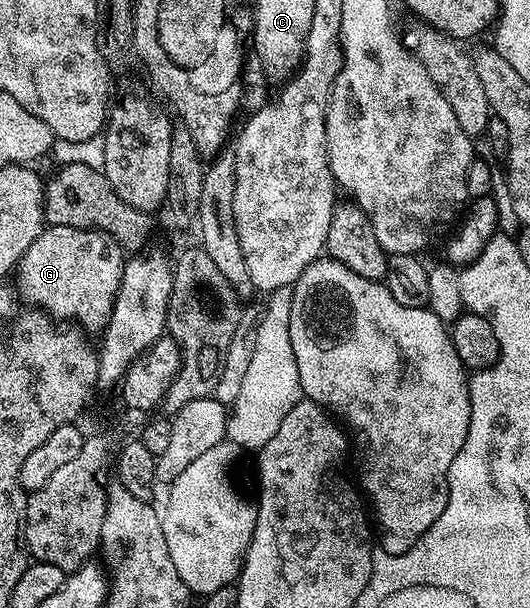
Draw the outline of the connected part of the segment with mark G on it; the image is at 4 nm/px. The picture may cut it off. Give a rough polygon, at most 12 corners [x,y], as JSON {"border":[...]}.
{"border":[[52,225],[18,260],[23,301],[101,331],[124,250]]}

